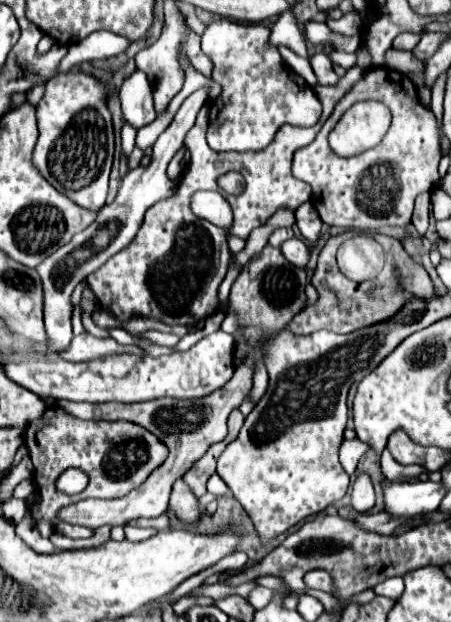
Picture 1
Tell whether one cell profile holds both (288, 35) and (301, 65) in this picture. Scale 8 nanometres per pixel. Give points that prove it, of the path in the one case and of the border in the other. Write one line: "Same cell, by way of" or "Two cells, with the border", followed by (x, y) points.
Two cells, with the border (278, 48), (280, 45), (290, 46), (298, 55), (308, 58)

